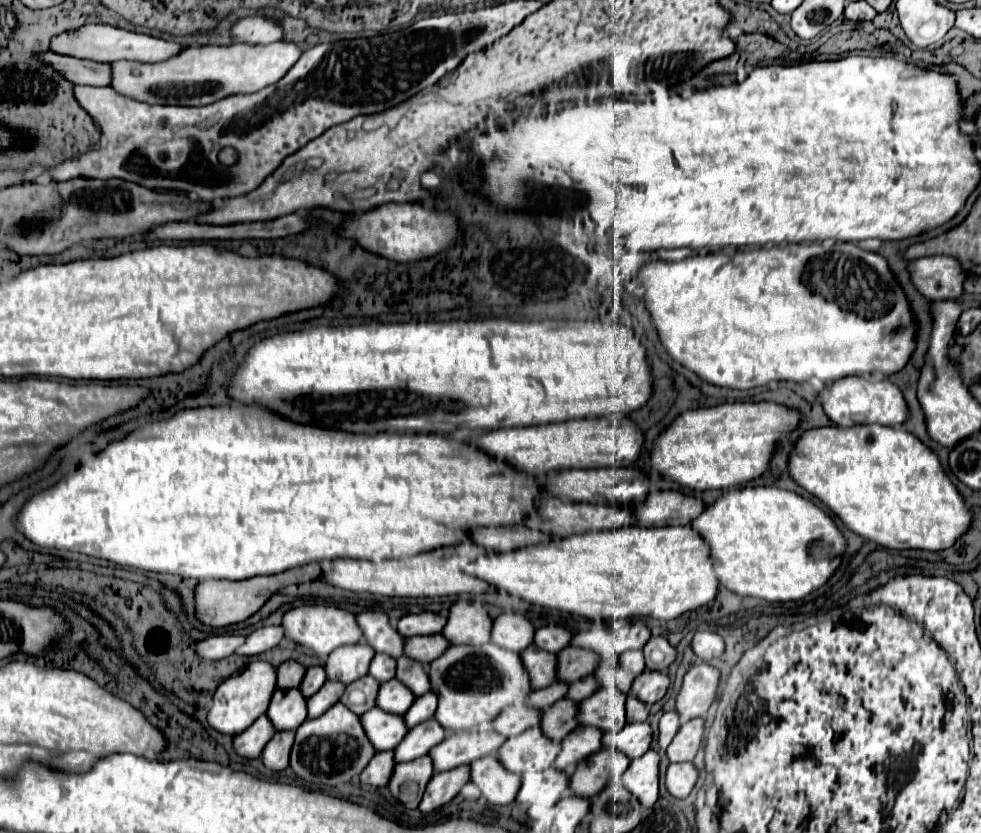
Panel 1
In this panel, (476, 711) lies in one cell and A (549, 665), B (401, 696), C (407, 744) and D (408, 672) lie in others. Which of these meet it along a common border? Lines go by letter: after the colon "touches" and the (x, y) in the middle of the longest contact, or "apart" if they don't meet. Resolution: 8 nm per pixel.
A: touches (526, 671)
B: apart
C: touches (440, 724)
D: touches (428, 677)

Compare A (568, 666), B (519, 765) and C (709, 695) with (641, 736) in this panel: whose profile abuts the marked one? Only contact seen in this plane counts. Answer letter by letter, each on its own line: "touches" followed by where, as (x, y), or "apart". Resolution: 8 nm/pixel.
A: apart
B: apart
C: apart

